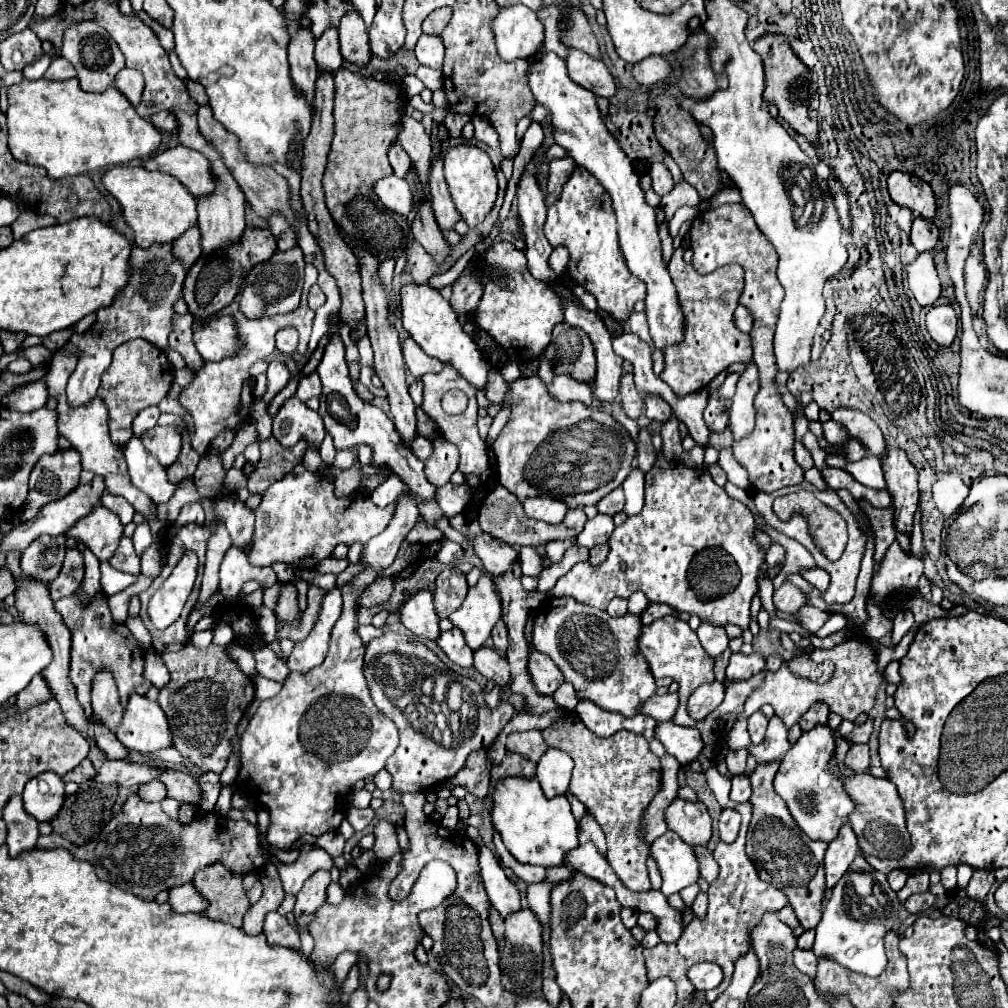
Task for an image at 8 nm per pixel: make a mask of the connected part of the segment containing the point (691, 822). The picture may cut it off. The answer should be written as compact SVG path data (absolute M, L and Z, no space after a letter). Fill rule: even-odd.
M674 798L664 810L668 830L676 832L690 846L706 846L712 836L712 820L702 802L682 802Z

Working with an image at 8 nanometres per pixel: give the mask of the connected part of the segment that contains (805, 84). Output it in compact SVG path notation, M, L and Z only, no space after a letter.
M764 34L756 42L752 42L752 48L760 54L766 70L766 90L764 90L764 100L772 102L780 110L780 118L792 126L796 132L800 132L806 140L816 142L816 132L818 132L818 122L816 122L816 110L812 104L816 104L816 92L810 84L810 72L800 64L800 58L792 52L786 36L782 34Z

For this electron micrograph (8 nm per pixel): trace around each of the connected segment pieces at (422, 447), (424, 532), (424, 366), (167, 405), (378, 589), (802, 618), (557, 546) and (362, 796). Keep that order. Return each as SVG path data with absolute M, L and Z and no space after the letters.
M415 435L411 445L412 452L422 461L426 461L433 452L432 441L420 435Z
M418 516L416 526L406 535L405 540L409 542L424 542L424 544L432 542L440 542L445 538L442 531L434 526L430 526L422 516Z
M406 338L402 342L402 354L404 354L404 362L414 378L424 376L426 372L440 372L440 368L444 366L444 364L440 364L440 360L430 358L412 338Z
M164 396L164 400L160 400L158 408L160 408L160 412L172 412L172 414L178 414L178 416L186 418L186 422L188 422L188 426L190 426L190 432L192 432L190 416L188 416L188 412L178 404L178 400L176 400L176 398L172 398L172 396Z
M384 576L384 578L376 578L370 586L366 586L366 590L362 592L362 596L358 598L358 604L364 608L372 608L378 604L384 604L394 588L394 576Z
M804 604L804 606L802 606L800 610L796 610L792 616L796 618L798 626L804 628L804 630L808 630L808 632L818 632L818 630L824 626L824 622L830 618L826 612L818 610L818 608L810 606L810 604Z
M568 538L568 540L552 540L552 542L546 544L546 556L548 556L552 562L558 562L570 546L572 546L572 540L570 540L570 538Z
M354 790L352 796L350 796L350 804L356 806L356 808L370 806L370 800L372 800L372 794L368 790Z

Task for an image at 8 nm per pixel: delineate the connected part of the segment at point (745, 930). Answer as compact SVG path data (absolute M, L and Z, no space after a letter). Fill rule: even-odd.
M716 766L704 771L704 775L720 807L736 810L741 815L742 821L738 840L732 844L718 842L712 852L714 860L720 866L720 872L718 872L718 878L708 888L706 918L692 918L692 922L684 928L682 936L674 944L660 942L654 948L644 948L648 980L656 980L660 976L672 978L676 982L677 1000L680 1002L688 1000L692 996L692 984L686 978L686 972L696 962L714 962L724 970L722 984L718 988L706 992L708 1002L716 1000L716 996L730 984L730 976L734 972L734 962L750 950L750 946L752 946L750 932L760 924L760 920L766 912L778 912L788 904L788 898L784 896L784 892L780 892L778 888L772 888L772 884L766 884L764 880L760 880L754 864L746 856L746 835L750 816L752 816L750 802L736 803L730 799L731 779L722 776Z

